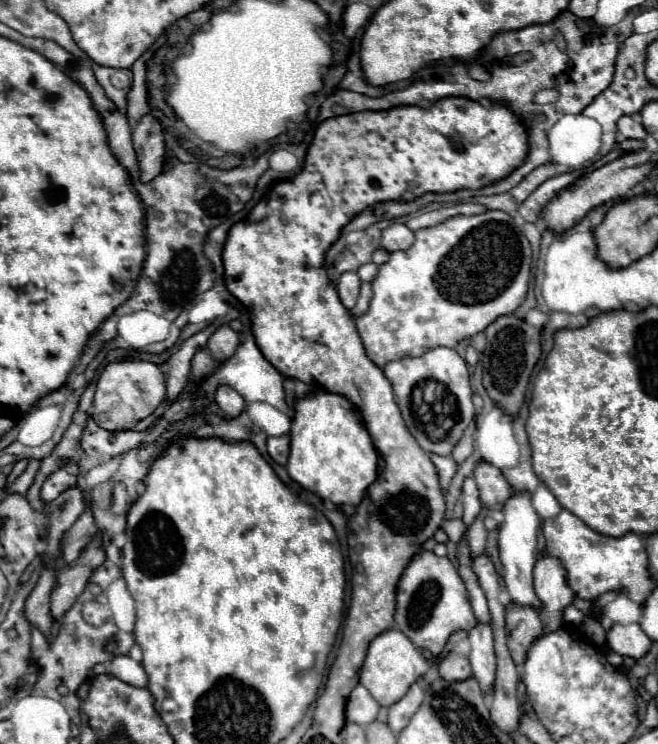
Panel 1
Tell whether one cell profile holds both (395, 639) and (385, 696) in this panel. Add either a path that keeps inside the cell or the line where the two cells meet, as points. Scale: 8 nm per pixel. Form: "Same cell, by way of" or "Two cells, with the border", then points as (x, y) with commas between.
Same cell, by way of (391, 692)

